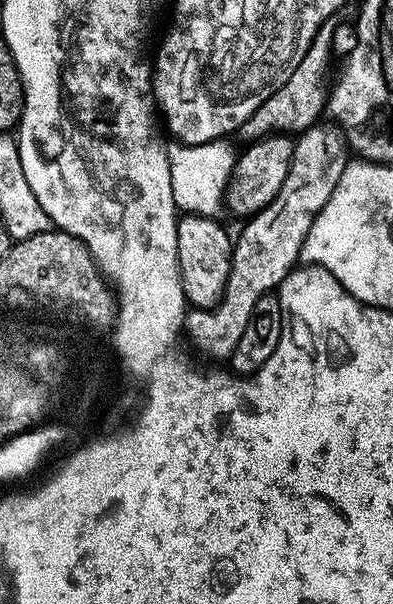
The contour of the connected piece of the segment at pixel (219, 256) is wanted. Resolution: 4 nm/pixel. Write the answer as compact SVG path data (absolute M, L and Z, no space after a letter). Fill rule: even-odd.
M183 214L178 217L177 262L183 293L191 308L213 308L223 296L231 269L232 233L227 233L218 219Z

